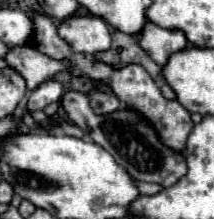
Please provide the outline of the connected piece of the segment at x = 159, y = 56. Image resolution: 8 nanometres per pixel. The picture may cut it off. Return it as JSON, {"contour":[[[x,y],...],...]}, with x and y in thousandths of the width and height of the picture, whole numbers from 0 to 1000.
{"contour":[[[687,110],[650,164],[650,201],[743,301],[771,301],[799,247],[864,219],[874,174],[846,137],[771,137],[734,110]]]}

